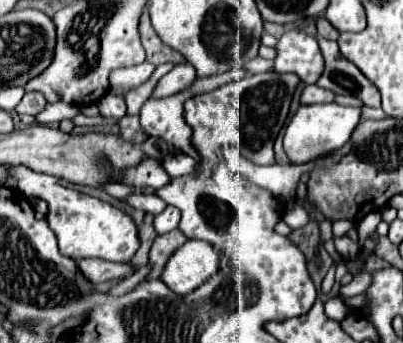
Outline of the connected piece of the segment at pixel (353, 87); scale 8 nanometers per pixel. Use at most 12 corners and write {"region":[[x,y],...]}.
{"region":[[320,41],[326,59],[318,85],[380,107],[378,89],[346,59],[336,41]]}

